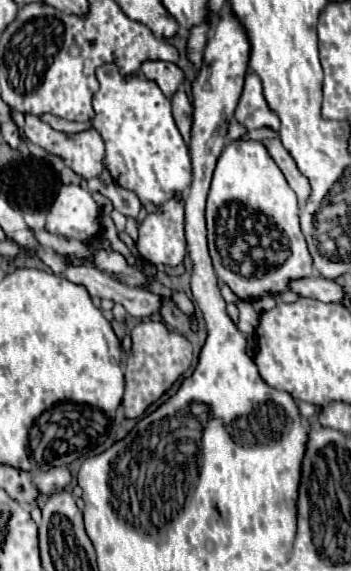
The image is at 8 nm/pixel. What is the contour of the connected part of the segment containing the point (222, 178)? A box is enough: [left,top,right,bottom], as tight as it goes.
[205,140,312,300]

